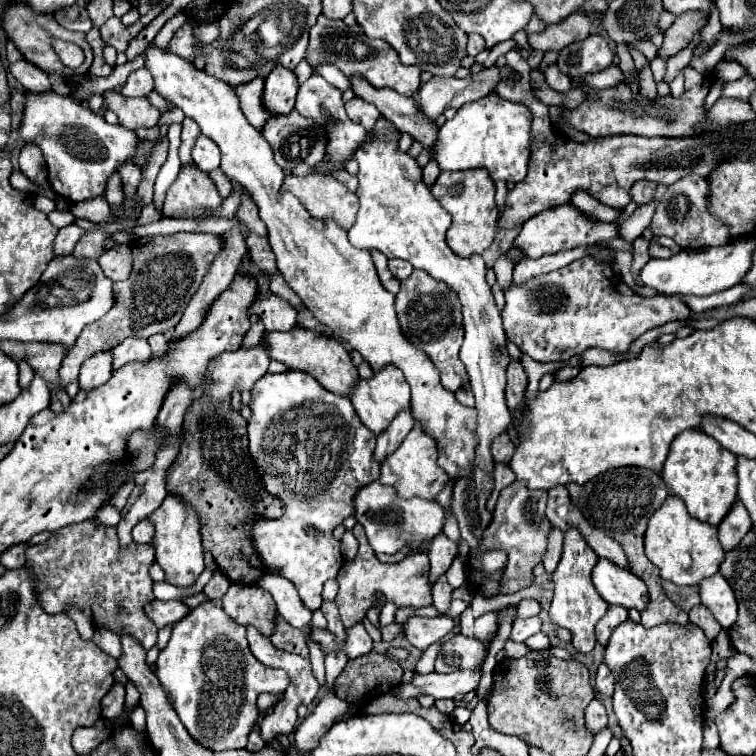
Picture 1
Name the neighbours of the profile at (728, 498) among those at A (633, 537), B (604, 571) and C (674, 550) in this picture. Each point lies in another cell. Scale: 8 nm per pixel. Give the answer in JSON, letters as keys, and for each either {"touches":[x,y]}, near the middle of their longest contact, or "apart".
{"A":{"touches":[664,482]},"B":"apart","C":{"touches":[689,513]}}

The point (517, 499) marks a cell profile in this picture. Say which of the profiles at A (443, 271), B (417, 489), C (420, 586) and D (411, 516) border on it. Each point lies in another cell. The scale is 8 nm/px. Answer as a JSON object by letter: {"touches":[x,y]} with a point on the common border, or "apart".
{"A":{"touches":[483,531]},"B":"apart","C":"apart","D":"apart"}

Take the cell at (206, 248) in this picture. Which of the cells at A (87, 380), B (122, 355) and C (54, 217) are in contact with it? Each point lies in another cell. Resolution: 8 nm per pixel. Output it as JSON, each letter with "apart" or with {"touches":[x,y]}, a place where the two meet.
{"A":{"touches":[88,358]},"B":{"touches":[128,338]},"C":"apart"}

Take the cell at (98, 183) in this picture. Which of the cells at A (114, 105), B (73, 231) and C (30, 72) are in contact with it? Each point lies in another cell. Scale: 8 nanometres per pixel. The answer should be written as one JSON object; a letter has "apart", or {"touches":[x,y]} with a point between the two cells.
{"A":{"touches":[126,127]},"B":"apart","C":{"touches":[37,91]}}

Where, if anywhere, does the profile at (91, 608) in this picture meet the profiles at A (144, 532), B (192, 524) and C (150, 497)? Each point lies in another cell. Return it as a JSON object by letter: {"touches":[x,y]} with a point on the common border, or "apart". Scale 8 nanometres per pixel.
{"A":{"touches":[141,543]},"B":{"touches":[153,551]},"C":{"touches":[118,542]}}

